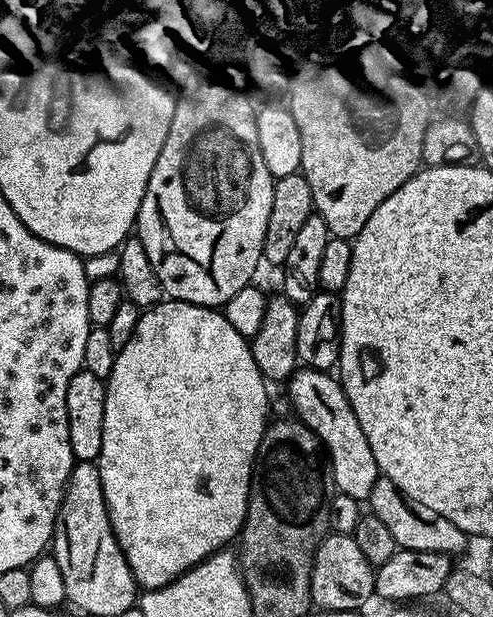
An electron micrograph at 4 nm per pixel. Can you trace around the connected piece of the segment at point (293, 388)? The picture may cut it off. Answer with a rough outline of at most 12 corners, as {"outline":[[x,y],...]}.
{"outline":[[298,368],[294,415],[329,455],[336,493],[364,503],[379,471],[340,381]]}

